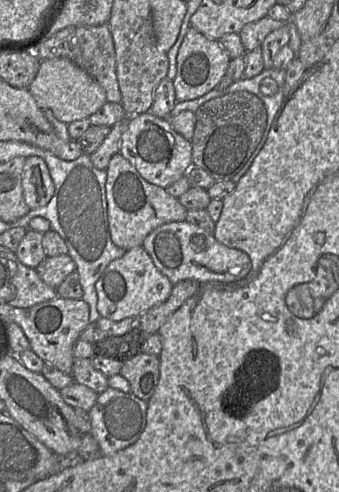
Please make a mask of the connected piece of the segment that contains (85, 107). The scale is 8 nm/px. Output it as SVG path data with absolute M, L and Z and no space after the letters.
M66 58L41 60L39 71L28 91L43 111L51 110L59 121L66 124L89 118L108 102L104 88L86 71Z

